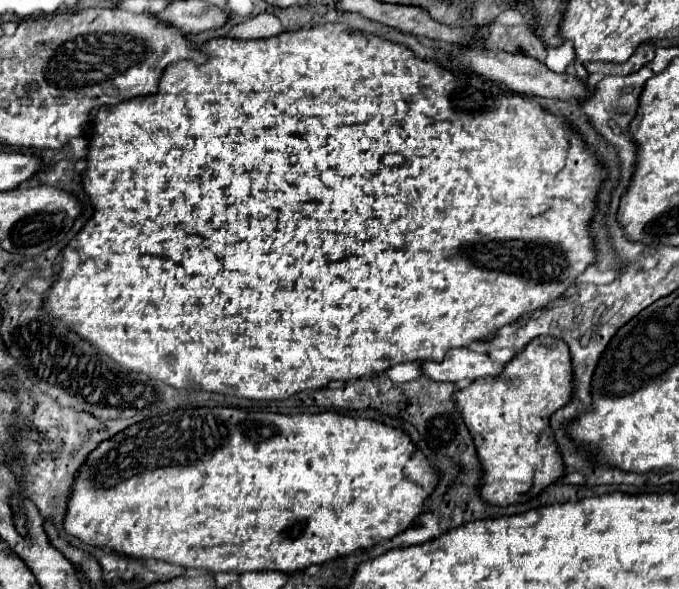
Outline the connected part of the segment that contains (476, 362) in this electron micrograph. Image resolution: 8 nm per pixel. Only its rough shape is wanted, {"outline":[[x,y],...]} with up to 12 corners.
{"outline":[[453,348],[443,362],[423,362],[435,382],[501,374],[485,352]]}

